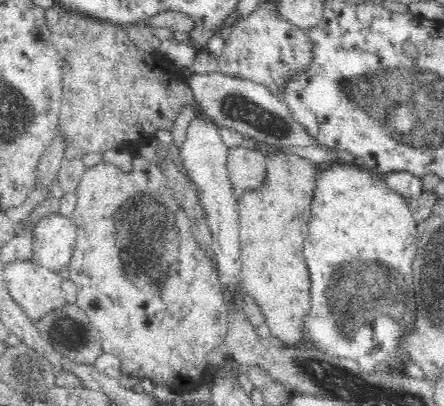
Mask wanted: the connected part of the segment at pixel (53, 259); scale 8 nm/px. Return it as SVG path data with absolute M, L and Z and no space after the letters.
M60 214L42 215L42 217L34 223L34 228L32 228L32 230L30 229L30 232L32 232L34 260L55 271L65 268L72 256L75 245L76 226L73 219Z

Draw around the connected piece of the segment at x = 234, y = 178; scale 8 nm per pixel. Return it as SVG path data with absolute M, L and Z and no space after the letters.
M238 147L227 154L229 179L238 192L256 188L265 173L264 157L257 149Z

